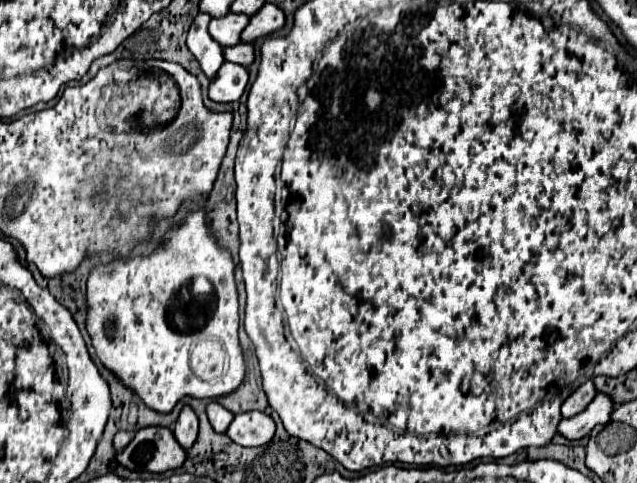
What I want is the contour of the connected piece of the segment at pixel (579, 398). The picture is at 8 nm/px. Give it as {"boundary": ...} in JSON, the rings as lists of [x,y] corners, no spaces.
{"boundary":[[[586,381],[584,385],[580,385],[562,405],[562,415],[564,417],[574,417],[578,415],[596,395],[596,387],[594,387],[594,381]]]}

